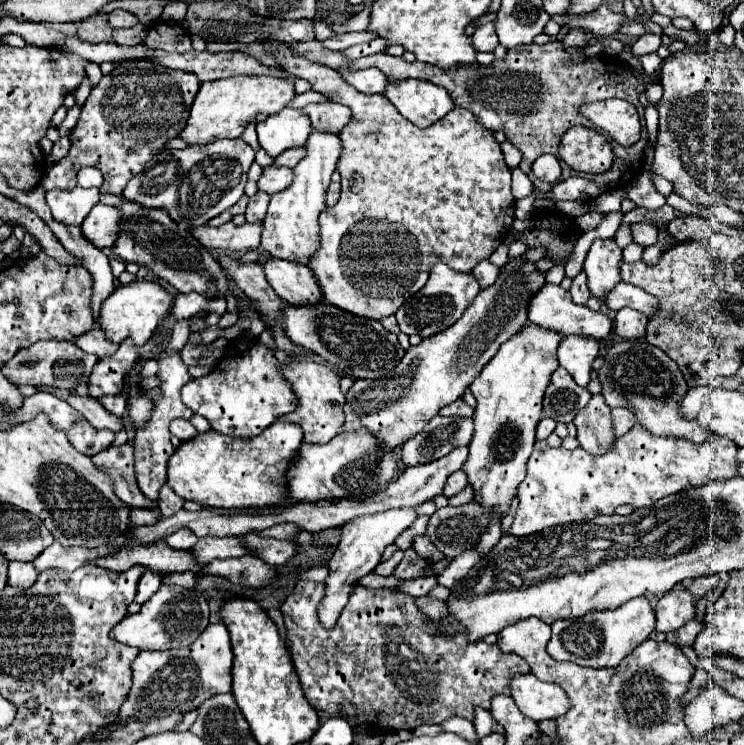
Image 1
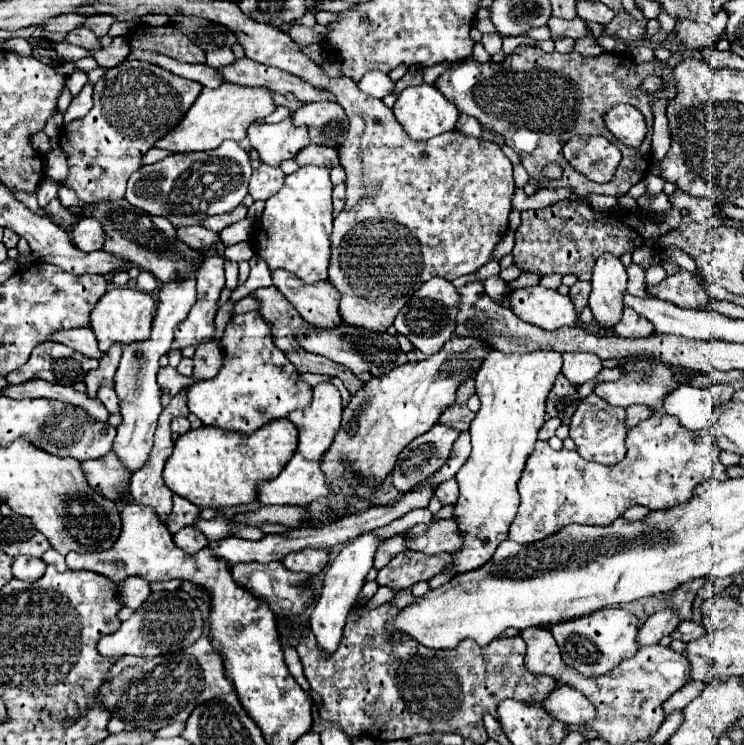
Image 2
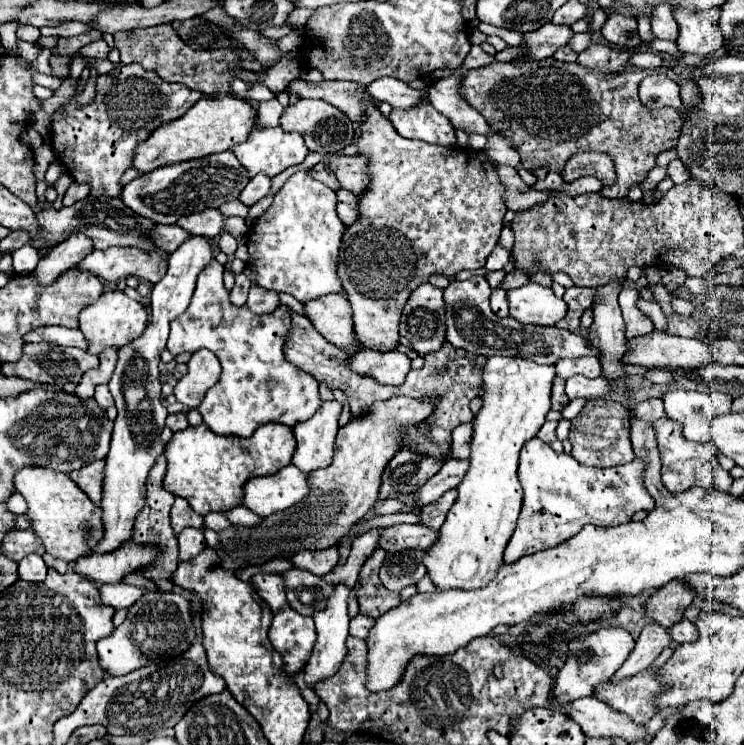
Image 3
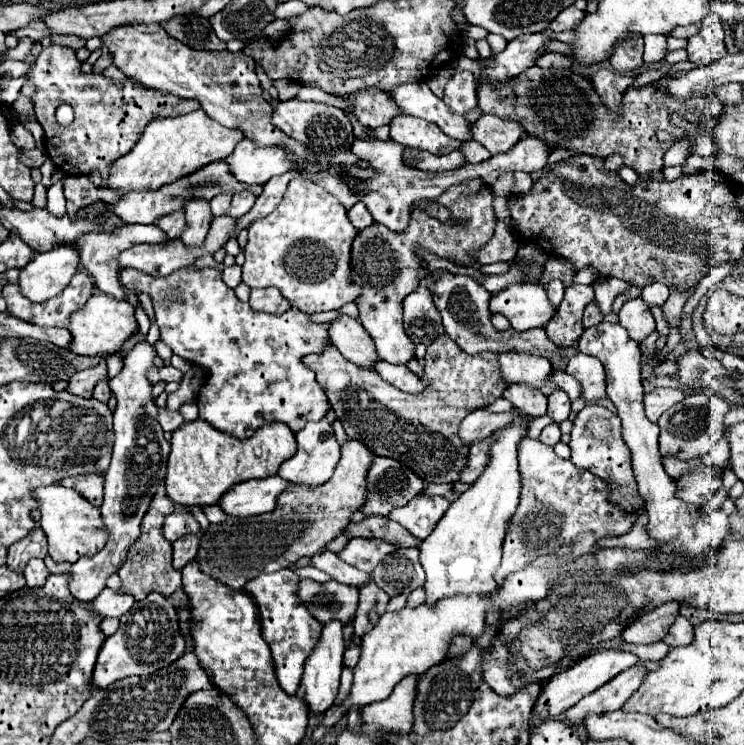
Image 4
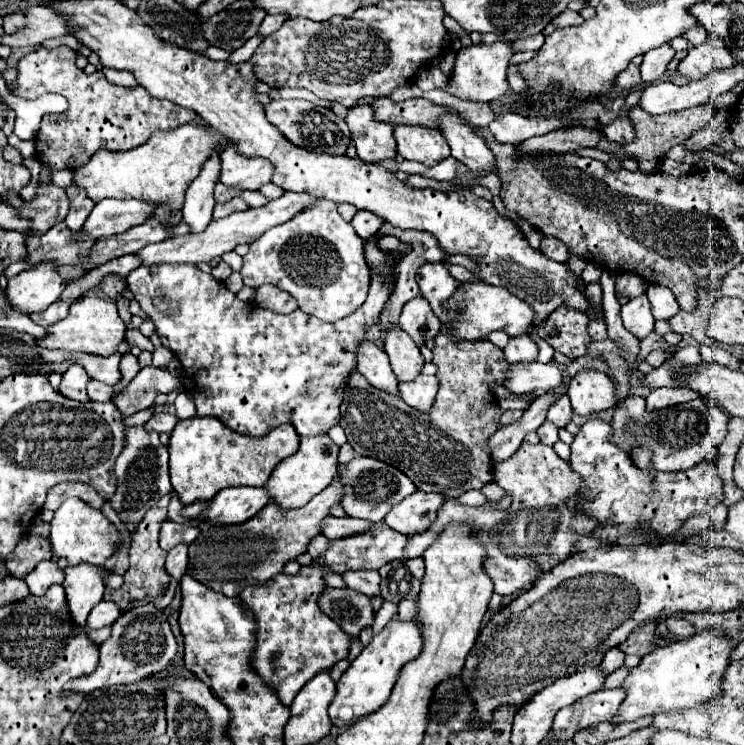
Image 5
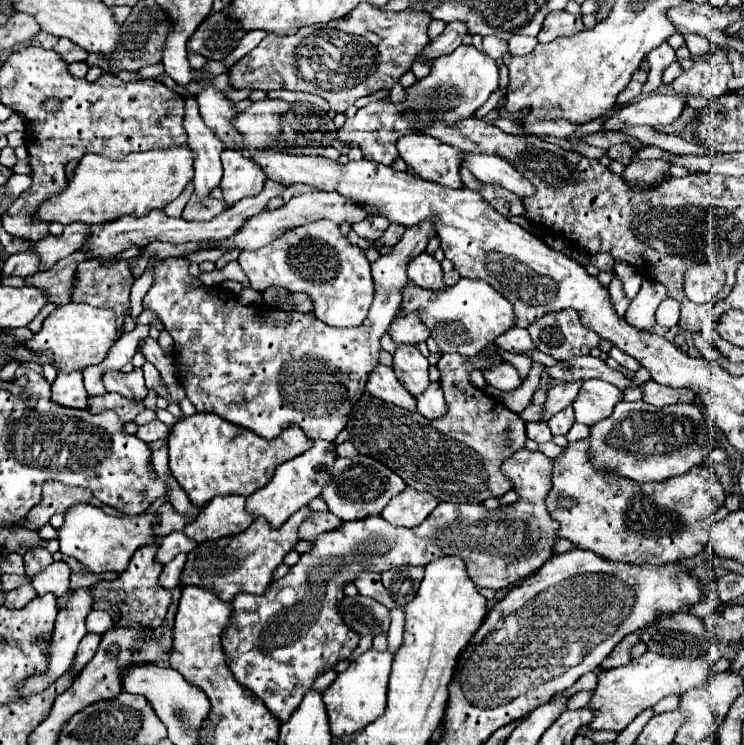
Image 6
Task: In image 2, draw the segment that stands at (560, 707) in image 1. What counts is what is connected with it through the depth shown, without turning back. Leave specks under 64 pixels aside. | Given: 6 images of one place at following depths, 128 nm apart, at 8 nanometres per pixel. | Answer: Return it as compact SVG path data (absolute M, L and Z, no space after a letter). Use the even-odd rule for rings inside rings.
M556 686L544 700L538 702L552 718L564 724L582 724L594 716L592 704L570 686Z

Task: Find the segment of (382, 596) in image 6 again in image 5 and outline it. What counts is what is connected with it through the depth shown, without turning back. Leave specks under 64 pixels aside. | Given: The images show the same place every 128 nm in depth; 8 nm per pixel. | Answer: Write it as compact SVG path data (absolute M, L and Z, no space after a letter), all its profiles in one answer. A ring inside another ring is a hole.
M348 570L340 574L348 588L362 592L366 596L380 594L380 574L376 570Z

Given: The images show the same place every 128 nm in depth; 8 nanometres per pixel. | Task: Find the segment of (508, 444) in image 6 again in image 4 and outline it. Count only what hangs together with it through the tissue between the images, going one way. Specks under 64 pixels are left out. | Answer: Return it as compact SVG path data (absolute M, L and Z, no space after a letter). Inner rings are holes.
M442 334L426 350L424 374L420 376L426 388L418 394L392 388L376 370L352 364L332 344L326 344L320 354L304 356L302 364L316 372L316 380L342 420L348 438L368 444L378 456L390 456L408 464L426 484L452 484L460 468L464 468L464 456L468 454L468 446L458 440L460 420L474 408L500 398L506 390L504 380L500 380L500 368L496 368L496 356L494 352L466 354L454 340Z

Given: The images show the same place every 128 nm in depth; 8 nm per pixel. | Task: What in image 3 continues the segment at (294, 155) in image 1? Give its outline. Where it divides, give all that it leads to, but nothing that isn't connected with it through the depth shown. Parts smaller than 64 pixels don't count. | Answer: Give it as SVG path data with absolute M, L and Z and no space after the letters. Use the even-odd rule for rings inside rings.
M330 154L324 158L324 166L336 174L342 188L348 188L350 192L358 194L366 186L364 176L364 160L362 156L342 156L342 154Z

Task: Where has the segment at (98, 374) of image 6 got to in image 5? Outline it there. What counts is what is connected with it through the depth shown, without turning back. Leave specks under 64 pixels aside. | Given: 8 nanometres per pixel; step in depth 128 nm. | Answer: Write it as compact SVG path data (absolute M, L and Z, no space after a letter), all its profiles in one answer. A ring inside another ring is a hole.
M91 379L87 386L87 393L90 396L90 400L108 402L112 398L112 386Z

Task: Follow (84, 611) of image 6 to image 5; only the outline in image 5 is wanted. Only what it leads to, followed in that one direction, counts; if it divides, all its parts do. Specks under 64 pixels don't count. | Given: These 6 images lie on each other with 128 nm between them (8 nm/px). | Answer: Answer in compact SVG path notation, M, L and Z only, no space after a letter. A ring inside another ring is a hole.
M88 562L64 568L66 600L72 612L72 620L80 630L86 624L88 612L102 600L102 594L106 590L104 578L108 574L112 574L108 568L94 566Z

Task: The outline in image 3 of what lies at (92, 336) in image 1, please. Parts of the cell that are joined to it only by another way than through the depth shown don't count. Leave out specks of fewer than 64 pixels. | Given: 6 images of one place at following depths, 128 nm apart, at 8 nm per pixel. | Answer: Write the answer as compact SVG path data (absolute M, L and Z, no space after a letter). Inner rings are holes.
M44 326L26 336L28 342L50 342L58 346L78 346L88 350L88 340L80 330L68 330L64 326Z

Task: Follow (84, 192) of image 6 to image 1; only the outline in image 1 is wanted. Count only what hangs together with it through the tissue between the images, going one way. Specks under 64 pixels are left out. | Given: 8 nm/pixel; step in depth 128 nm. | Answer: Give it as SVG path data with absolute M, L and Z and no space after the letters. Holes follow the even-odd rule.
M234 76L216 82L204 82L200 92L194 98L188 124L180 134L190 146L206 144L220 138L238 138L246 130L246 126L258 114L276 114L280 112L292 98L294 80L292 78L274 78L274 76Z

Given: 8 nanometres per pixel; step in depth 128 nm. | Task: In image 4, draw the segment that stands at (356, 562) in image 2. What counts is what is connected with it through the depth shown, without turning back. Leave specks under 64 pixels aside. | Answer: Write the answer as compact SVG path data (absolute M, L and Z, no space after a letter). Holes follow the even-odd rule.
M330 620L324 624L322 628L322 634L320 634L320 640L318 644L314 646L312 654L308 656L306 660L306 666L304 666L304 674L302 674L302 684L298 688L298 696L308 702L310 710L312 712L326 712L336 694L338 694L338 686L340 686L340 672L342 672L342 660L344 660L344 650L346 650L346 644L344 644L344 634L342 634L342 622L340 620Z

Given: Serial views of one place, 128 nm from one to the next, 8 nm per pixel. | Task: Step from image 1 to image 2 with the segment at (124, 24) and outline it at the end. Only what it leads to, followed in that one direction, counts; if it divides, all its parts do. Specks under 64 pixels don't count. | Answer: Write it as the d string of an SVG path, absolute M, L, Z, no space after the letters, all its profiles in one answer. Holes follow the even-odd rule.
M98 14L98 16L90 16L84 26L92 28L92 32L96 32L96 36L104 36L108 32L108 28L116 22L116 16L110 16L110 14Z

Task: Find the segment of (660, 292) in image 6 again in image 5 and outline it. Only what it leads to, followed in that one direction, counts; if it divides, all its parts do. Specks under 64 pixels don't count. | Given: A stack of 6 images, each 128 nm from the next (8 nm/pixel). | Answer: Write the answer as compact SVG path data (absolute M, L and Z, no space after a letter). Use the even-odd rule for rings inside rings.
M642 294L622 306L622 322L624 322L624 328L628 332L632 332L638 340L646 338L654 330L654 316L652 316L646 294Z

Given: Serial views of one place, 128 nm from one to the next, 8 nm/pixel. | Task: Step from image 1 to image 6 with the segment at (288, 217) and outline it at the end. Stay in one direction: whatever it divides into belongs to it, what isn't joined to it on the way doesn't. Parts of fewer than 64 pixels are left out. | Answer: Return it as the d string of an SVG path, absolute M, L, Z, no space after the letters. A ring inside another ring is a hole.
M328 218L290 228L264 248L240 252L238 262L250 280L250 288L258 292L280 286L290 292L308 294L314 304L312 314L328 326L356 326L364 320L372 304L374 284L364 250L350 244L340 226Z

